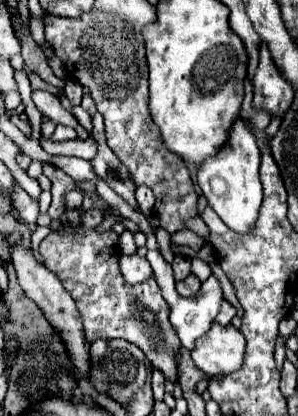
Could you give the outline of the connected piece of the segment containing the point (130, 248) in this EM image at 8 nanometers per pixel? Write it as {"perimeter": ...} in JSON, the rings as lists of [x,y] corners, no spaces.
{"perimeter":[[[124,232],[124,234],[120,234],[120,240],[118,240],[118,250],[120,250],[120,254],[136,254],[136,242],[134,242],[134,236],[132,236],[132,232]]]}

